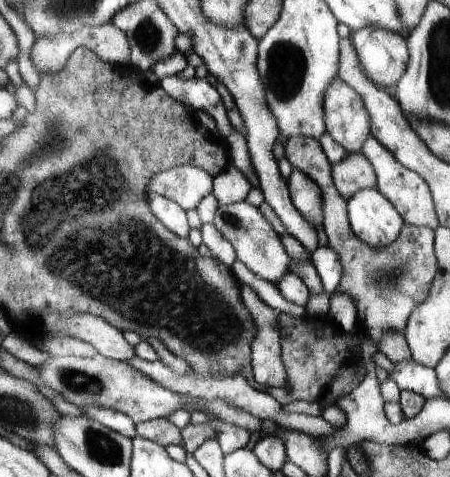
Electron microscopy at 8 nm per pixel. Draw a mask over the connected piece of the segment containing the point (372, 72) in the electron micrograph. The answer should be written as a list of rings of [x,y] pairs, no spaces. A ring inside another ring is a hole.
[[[376,26],[355,31],[350,38],[369,79],[379,88],[394,92],[408,69],[408,42],[394,32]]]

